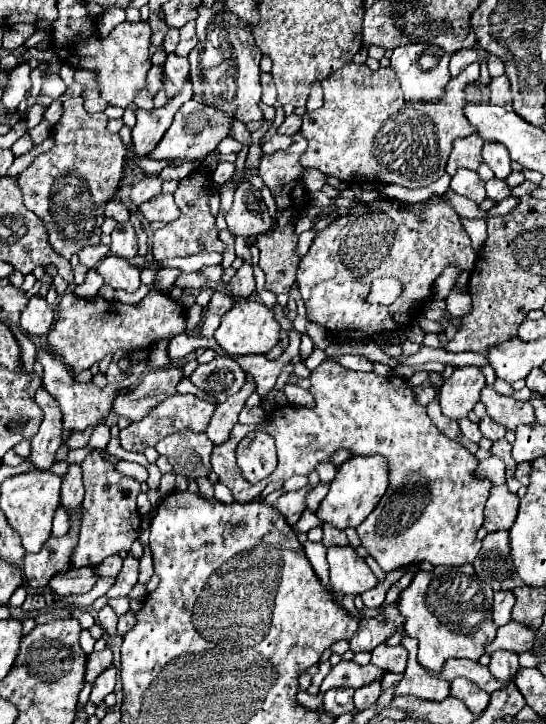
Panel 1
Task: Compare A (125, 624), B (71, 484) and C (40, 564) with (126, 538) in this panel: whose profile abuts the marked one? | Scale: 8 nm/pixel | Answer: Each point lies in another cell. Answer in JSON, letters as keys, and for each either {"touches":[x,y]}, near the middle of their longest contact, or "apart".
{"A":"apart","B":{"touches":[82,485]},"C":{"touches":[78,535]}}

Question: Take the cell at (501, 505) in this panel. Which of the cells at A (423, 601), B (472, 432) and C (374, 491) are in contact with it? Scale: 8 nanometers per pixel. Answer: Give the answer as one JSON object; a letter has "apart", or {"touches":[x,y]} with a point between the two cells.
{"A":"apart","B":"apart","C":"apart"}

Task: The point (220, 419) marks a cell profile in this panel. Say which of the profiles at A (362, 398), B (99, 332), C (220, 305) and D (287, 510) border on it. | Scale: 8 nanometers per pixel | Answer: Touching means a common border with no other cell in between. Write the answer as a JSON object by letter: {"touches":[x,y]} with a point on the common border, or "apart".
{"A":{"touches":[229,435]},"B":"apart","C":"apart","D":"apart"}

